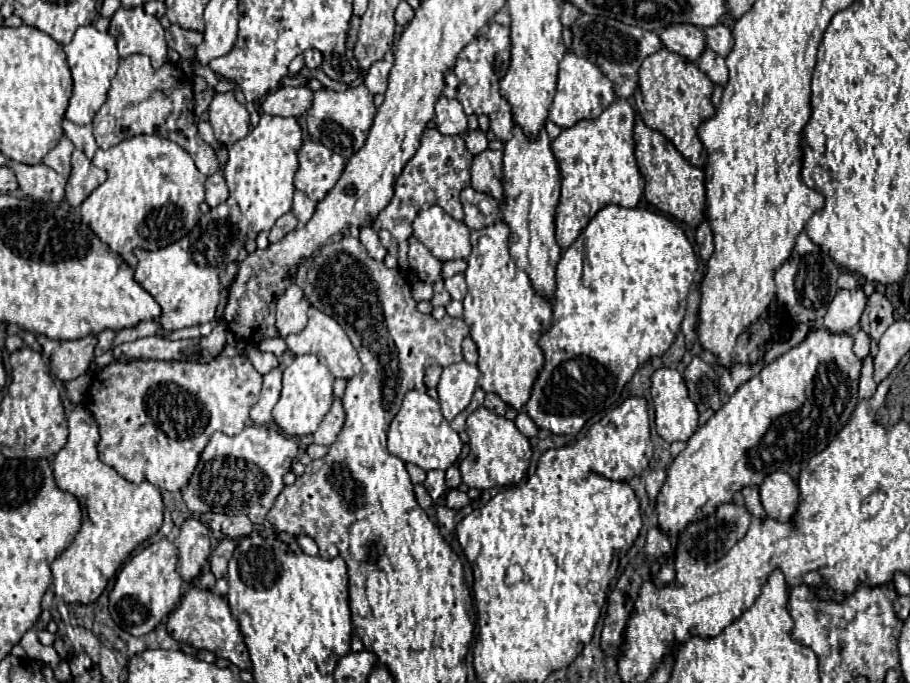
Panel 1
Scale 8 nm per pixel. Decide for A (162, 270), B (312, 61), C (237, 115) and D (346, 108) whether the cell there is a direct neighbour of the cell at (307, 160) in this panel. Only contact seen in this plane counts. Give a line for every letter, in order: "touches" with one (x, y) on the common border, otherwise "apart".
A: touches (298, 163)
B: apart
C: apart
D: touches (327, 147)

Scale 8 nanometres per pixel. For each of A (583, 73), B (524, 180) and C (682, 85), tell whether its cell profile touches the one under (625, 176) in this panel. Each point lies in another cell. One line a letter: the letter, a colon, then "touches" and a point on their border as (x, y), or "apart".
A: touches (590, 118)
B: touches (559, 195)
C: touches (634, 107)

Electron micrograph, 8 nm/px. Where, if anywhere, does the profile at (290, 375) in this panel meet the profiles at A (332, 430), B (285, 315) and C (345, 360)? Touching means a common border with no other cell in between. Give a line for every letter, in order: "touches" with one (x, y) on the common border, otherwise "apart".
A: touches (324, 416)
B: apart
C: touches (320, 358)

